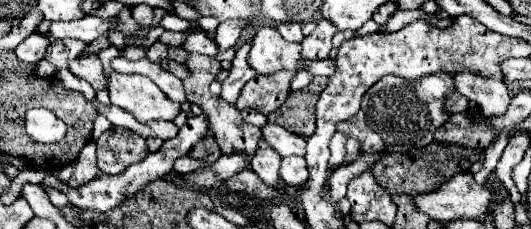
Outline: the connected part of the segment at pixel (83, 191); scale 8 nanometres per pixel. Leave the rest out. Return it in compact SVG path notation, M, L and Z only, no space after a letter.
M189 116L187 122L179 128L179 134L177 134L175 138L163 142L163 146L161 146L157 152L147 154L147 158L143 158L139 164L133 164L131 168L127 168L127 170L121 172L121 174L115 174L115 176L103 174L103 176L99 176L99 178L95 178L95 180L91 180L91 182L79 186L79 188L71 188L71 186L67 186L67 184L59 182L57 176L53 176L51 172L47 172L41 184L43 184L43 186L49 186L49 188L61 190L61 192L69 198L69 202L71 202L73 206L77 206L77 208L95 210L95 212L107 212L107 210L115 208L117 204L121 204L129 194L137 192L141 186L153 182L155 178L165 178L165 176L173 170L173 162L175 162L177 158L181 158L181 156L187 156L187 152L189 152L203 136L207 136L207 134L209 134L209 126L207 126L205 116Z

